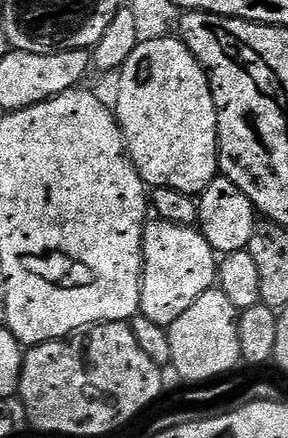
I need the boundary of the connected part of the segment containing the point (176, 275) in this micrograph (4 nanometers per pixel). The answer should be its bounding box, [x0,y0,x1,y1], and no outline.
[139,221,218,328]

